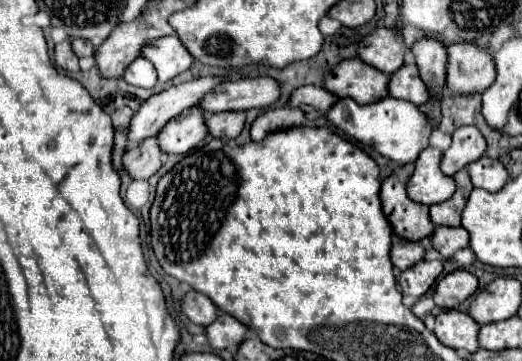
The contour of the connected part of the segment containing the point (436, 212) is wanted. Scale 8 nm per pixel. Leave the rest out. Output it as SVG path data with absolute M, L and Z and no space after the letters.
M465 169L457 171L453 175L453 179L457 183L457 191L453 193L453 197L439 203L439 205L429 207L431 221L435 225L447 225L447 227L461 225L461 213L463 213L463 207L465 207L465 203L469 199L469 193L473 191L473 185L471 185L471 179L469 179Z

